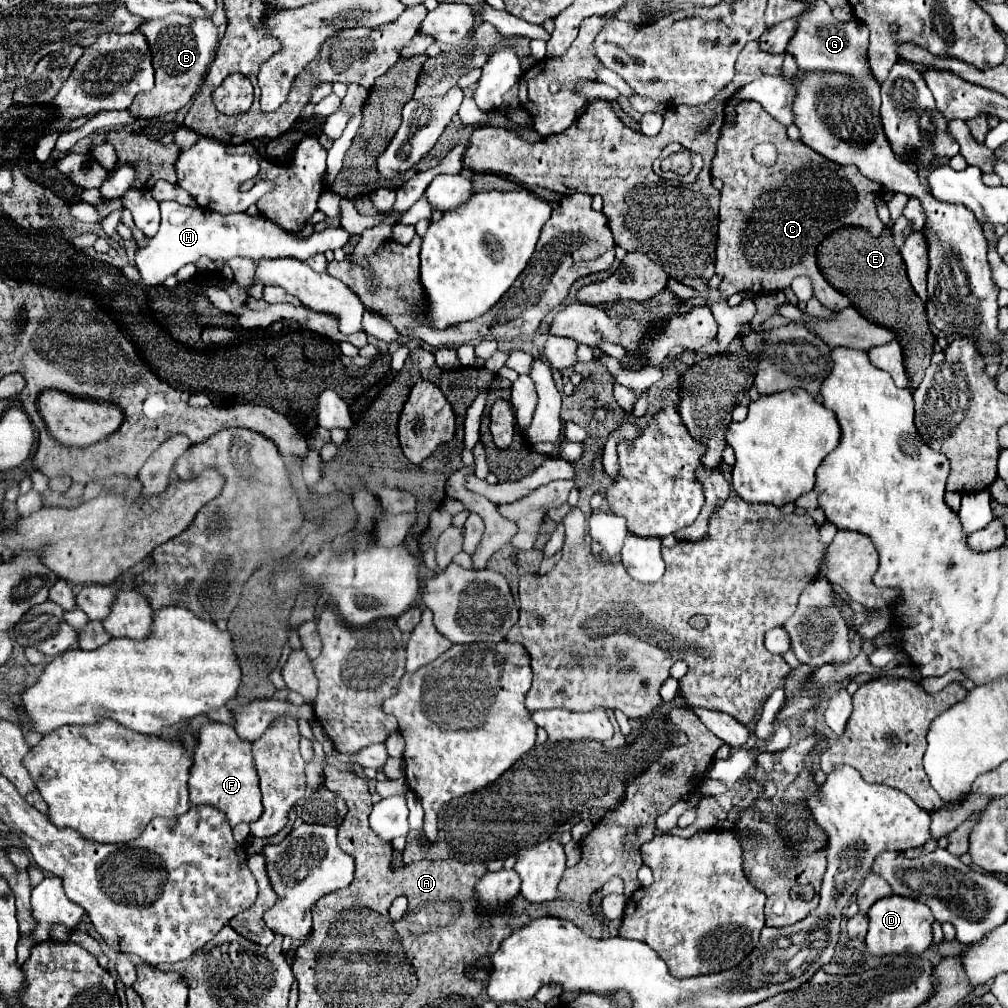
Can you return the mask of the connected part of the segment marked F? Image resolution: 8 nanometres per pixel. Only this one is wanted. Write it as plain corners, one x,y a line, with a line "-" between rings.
209,723
199,731
199,741
193,753
193,767
189,777
189,795
191,805
213,805
225,813
231,827
239,823
257,821
263,813
261,791
257,771
253,767
251,743
239,739
231,725

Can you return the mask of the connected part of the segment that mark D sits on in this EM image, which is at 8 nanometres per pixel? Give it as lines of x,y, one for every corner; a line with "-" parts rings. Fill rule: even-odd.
889,895
879,899
869,909
869,931
865,937
867,949
873,955
921,955
931,945
931,925
935,917
931,909
915,899

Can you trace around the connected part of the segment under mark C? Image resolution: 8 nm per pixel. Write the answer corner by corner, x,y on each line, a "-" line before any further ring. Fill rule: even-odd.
743,101
735,107
735,123
723,123
723,133
715,143
715,157
711,163
711,175
723,181
721,189
721,211
719,211
719,239
717,239
717,273
723,275
719,285
723,297
731,297
743,289
751,289
755,293
783,291
791,285
797,275
807,275
813,281
815,297
829,309
841,311
849,307
849,299
841,295
835,287
831,287
817,267
817,247
823,243
827,235
837,231
839,227
861,227
869,231
873,237
883,233
885,223
877,217
875,199
881,191
879,183
871,183
867,177
859,175
857,167
841,167
837,163
827,161
825,157
811,151
801,141
789,141
787,129
771,119
767,111
755,101
-
757,143
773,143
779,151
779,159
773,167
757,165
751,151

